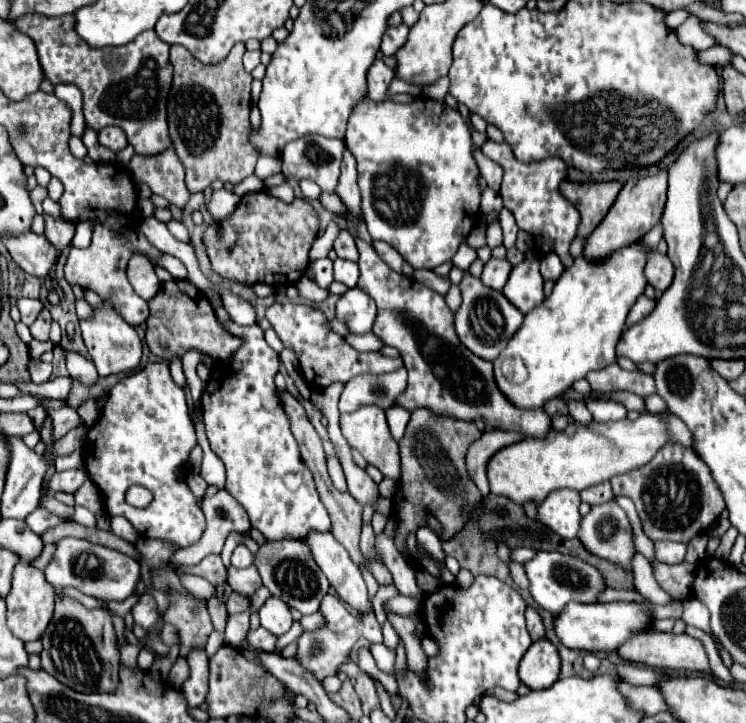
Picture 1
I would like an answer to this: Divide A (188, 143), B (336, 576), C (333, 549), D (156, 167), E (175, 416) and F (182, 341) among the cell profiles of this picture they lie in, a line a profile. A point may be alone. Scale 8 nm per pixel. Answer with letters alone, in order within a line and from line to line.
A
B C
D
E
F

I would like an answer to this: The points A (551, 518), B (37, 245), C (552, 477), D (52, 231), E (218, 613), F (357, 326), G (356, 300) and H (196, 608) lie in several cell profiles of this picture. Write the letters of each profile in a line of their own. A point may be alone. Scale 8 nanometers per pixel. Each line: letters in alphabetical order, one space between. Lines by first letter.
A
B
C
D
E
F G
H

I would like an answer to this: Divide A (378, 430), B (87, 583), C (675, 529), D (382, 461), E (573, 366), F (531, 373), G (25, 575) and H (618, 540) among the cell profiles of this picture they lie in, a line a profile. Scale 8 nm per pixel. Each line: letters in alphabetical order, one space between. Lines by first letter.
A D
B
C
E F
G
H

